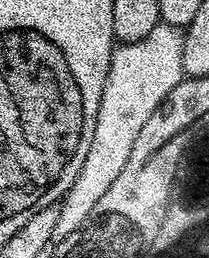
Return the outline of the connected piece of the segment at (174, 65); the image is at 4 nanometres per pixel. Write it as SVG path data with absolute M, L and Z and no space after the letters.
M156 25L150 35L141 41L120 43L113 48L110 59L110 71L106 75L106 87L102 91L102 103L98 107L98 123L94 123L94 139L90 139L90 151L86 151L86 163L78 171L78 179L62 198L59 206L58 227L54 227L53 238L70 235L70 231L81 229L88 216L94 211L94 203L106 195L110 183L118 179L126 159L130 159L130 150L138 131L146 127L146 119L164 102L166 95L184 80L184 33L175 25Z

